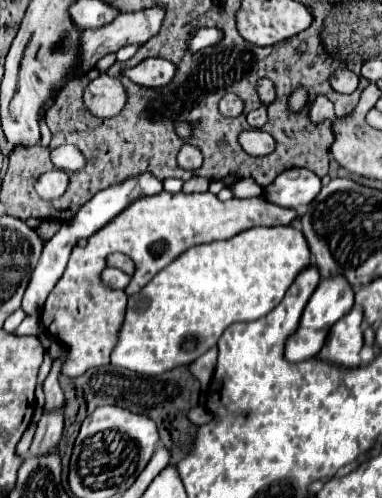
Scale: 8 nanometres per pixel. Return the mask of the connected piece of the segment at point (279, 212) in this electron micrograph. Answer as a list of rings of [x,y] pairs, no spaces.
[[[210,191],[206,193],[158,193],[152,197],[136,199],[128,209],[124,209],[112,223],[94,233],[86,247],[74,247],[70,263],[64,275],[58,279],[56,287],[46,299],[42,309],[42,323],[50,335],[60,339],[68,349],[68,359],[62,373],[68,377],[80,377],[90,367],[100,367],[110,363],[110,353],[116,347],[120,327],[126,313],[126,303],[122,303],[122,291],[106,289],[99,285],[100,273],[106,265],[110,253],[120,252],[128,255],[136,271],[130,285],[124,289],[128,297],[140,293],[140,289],[162,271],[172,259],[182,255],[188,247],[210,243],[216,239],[234,237],[240,231],[252,227],[270,225],[290,225],[298,213],[274,203],[268,203],[264,195],[250,199],[228,199],[220,201]]]

